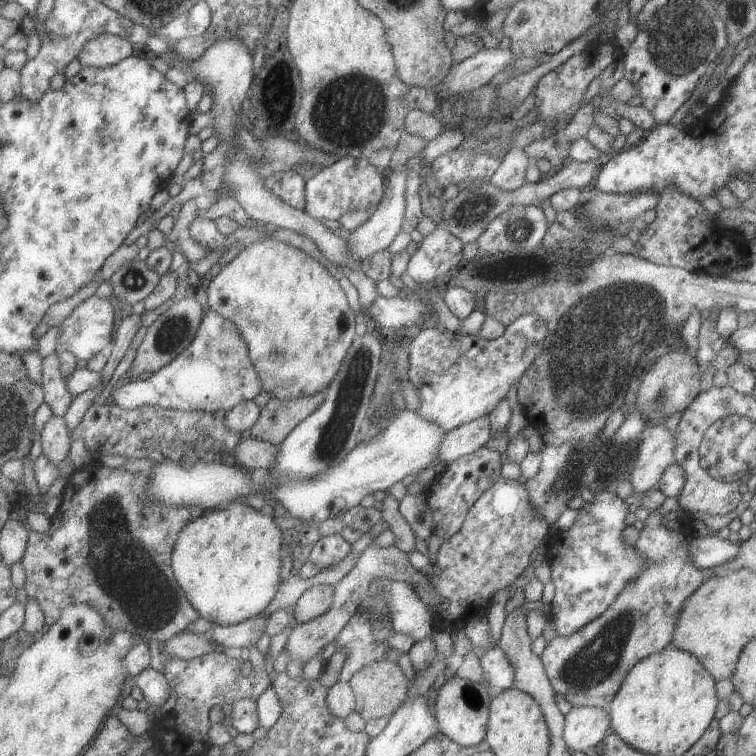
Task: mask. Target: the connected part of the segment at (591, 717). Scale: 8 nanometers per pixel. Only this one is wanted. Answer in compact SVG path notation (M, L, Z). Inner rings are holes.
M571 707L564 715L563 740L570 751L587 754L609 732L610 720L606 709Z

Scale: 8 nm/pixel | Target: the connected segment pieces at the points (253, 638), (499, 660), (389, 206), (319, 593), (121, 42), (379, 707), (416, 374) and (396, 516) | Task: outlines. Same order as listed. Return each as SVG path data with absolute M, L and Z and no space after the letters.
M265 614L255 615L236 625L212 626L211 638L227 648L247 648L255 646L263 634L267 633L268 618Z
M498 644L488 649L479 660L484 678L483 684L487 686L491 697L513 687L513 667Z
M405 163L396 166L385 173L386 185L384 200L378 206L377 210L372 214L372 217L362 224L357 230L345 239L348 248L357 259L364 259L379 251L384 251L395 235L400 232L400 226L404 220L404 204L405 204L405 185L408 171L405 170Z
M315 585L302 593L293 613L298 623L306 623L329 612L334 607L336 585Z
M109 33L92 38L80 52L82 67L112 67L135 54L130 40Z
M385 660L374 662L363 668L350 680L358 700L357 712L365 721L374 718L390 717L404 699L408 696L409 682L399 665L393 661Z
M533 313L518 316L505 326L501 336L494 340L486 340L479 335L462 335L457 332L454 334L448 329L437 330L437 325L439 323L435 322L414 332L408 346L407 379L418 398L418 406L413 412L426 421L436 423L445 433L463 423L486 416L499 400L505 398L511 383L519 382L520 376L540 353L546 328L545 321Z
M387 491L381 495L383 502L382 515L388 528L394 534L394 545L401 548L405 553L414 549L415 538L407 521L401 516L398 509L398 500L393 498Z

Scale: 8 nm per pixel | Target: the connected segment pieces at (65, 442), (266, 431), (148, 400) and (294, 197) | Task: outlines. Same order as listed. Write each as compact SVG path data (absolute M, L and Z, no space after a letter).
M52 415L41 430L43 454L56 465L70 456L72 434L65 418Z
M327 390L297 399L271 398L262 408L261 418L250 428L251 436L281 445L310 414L320 408Z
M217 311L204 316L195 340L180 357L147 380L131 380L113 393L115 404L133 410L145 405L180 411L223 411L252 401L263 389L260 374L253 364L248 342L235 321Z
M295 169L273 173L266 178L267 186L285 202L299 210L306 210L306 178Z

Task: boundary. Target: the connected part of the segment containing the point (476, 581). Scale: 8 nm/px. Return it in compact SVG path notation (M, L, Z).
M499 476L499 478L485 491L477 500L471 505L471 508L468 510L468 513L465 515L464 521L460 526L460 529L457 530L456 533L453 533L451 537L447 538L447 540L442 542L442 545L439 547L435 563L432 566L432 578L431 578L431 586L434 588L434 591L438 594L440 598L440 603L436 607L428 606L428 611L430 612L430 623L433 628L437 632L448 632L456 633L459 628L462 628L462 625L466 621L466 619L474 617L474 616L483 616L484 613L487 613L489 610L489 601L493 596L495 596L495 592L497 590L501 590L505 588L505 586L510 586L510 584L515 580L515 577L520 574L520 572L529 564L527 558L529 558L529 554L531 551L541 542L542 540L547 539L548 534L548 523L540 517L542 513L542 507L538 507L537 505L533 505L528 497L528 492L525 490L523 486L522 480L509 480L504 479Z

